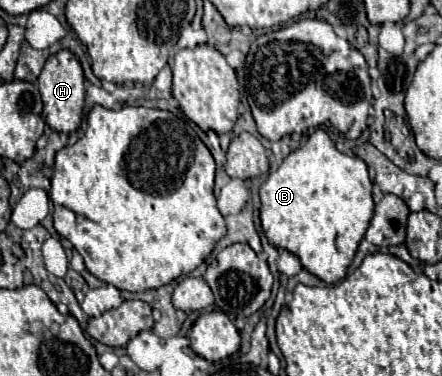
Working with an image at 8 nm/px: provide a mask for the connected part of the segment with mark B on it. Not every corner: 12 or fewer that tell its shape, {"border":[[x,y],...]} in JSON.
{"border":[[322,129],[260,185],[268,243],[328,285],[374,213]]}

